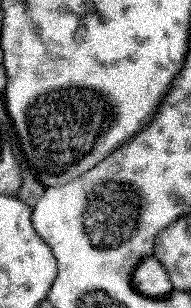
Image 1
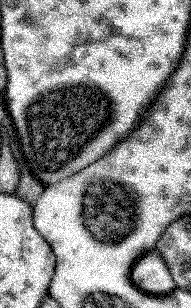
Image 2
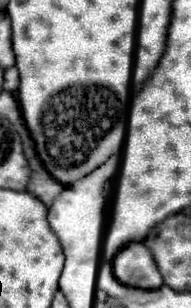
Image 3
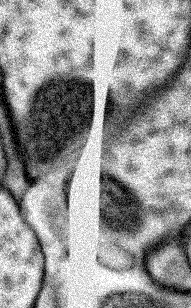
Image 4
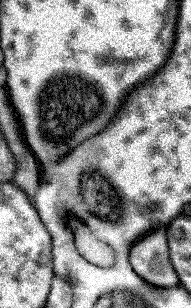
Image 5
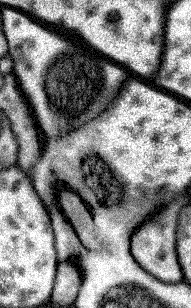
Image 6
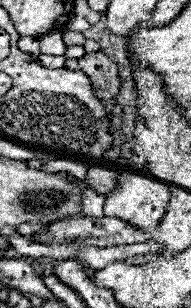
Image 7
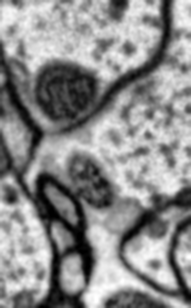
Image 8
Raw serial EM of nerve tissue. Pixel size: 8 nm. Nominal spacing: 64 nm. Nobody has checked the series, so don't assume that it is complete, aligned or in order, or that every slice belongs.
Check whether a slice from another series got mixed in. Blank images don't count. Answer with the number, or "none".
7

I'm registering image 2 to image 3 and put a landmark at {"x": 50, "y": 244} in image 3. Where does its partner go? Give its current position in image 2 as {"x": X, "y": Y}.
{"x": 38, "y": 243}

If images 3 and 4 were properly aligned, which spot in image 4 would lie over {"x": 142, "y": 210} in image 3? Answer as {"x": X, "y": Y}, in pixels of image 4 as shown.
{"x": 170, "y": 214}

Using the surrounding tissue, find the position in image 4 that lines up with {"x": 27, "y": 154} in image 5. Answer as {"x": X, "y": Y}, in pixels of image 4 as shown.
{"x": 18, "y": 153}

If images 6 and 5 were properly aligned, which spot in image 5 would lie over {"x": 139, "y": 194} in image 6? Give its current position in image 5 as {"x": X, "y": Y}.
{"x": 133, "y": 206}

